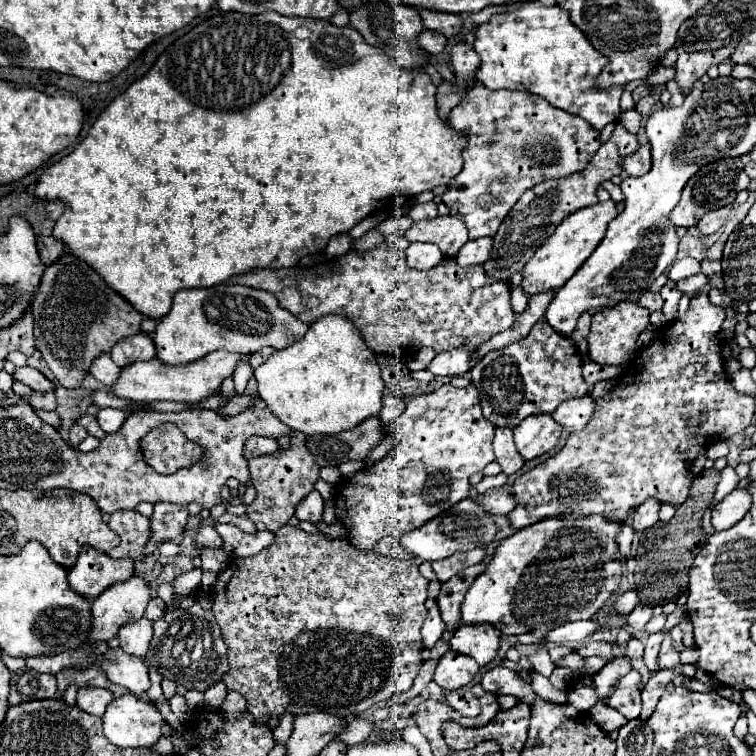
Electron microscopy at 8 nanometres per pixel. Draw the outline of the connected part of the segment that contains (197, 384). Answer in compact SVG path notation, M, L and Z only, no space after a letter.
M216 350L206 354L200 360L180 364L180 366L168 366L160 364L156 358L140 364L130 364L128 368L122 368L120 380L110 388L110 392L118 398L134 400L134 402L156 402L156 400L176 400L176 402L200 402L214 394L220 394L222 382L230 378L240 362L246 362L248 356L228 352L228 350Z

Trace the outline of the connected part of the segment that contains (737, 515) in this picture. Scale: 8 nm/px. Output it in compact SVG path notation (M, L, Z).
M736 488L730 492L712 512L712 526L716 530L726 530L738 524L752 506L752 496L748 488Z

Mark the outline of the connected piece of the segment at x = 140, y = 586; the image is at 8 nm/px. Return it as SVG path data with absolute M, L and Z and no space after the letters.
M132 576L124 584L114 584L112 588L104 590L94 602L92 602L92 630L88 644L96 642L108 642L110 638L116 638L118 630L126 624L138 622L144 616L146 604L150 602L150 588L140 576Z

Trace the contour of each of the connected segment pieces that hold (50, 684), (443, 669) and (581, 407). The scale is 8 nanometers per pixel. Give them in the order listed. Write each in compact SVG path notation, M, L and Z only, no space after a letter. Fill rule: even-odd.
M36 670L12 672L10 680L10 704L22 704L30 700L44 700L56 694L56 678L52 674L40 674Z
M448 650L438 660L434 682L444 690L458 690L470 684L478 672L480 672L480 666L472 662L468 656L460 656L458 652Z
M582 396L582 398L568 400L568 402L560 404L560 408L556 408L552 418L564 430L576 432L588 424L588 420L592 418L592 412L594 412L594 400L590 396Z

